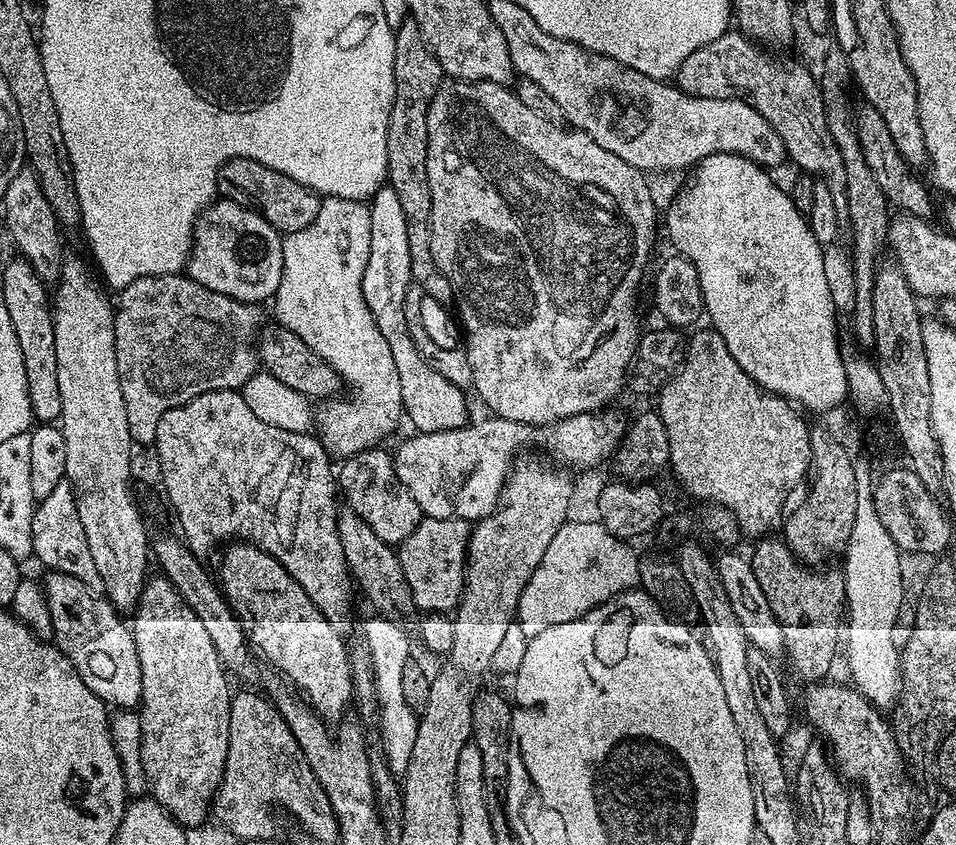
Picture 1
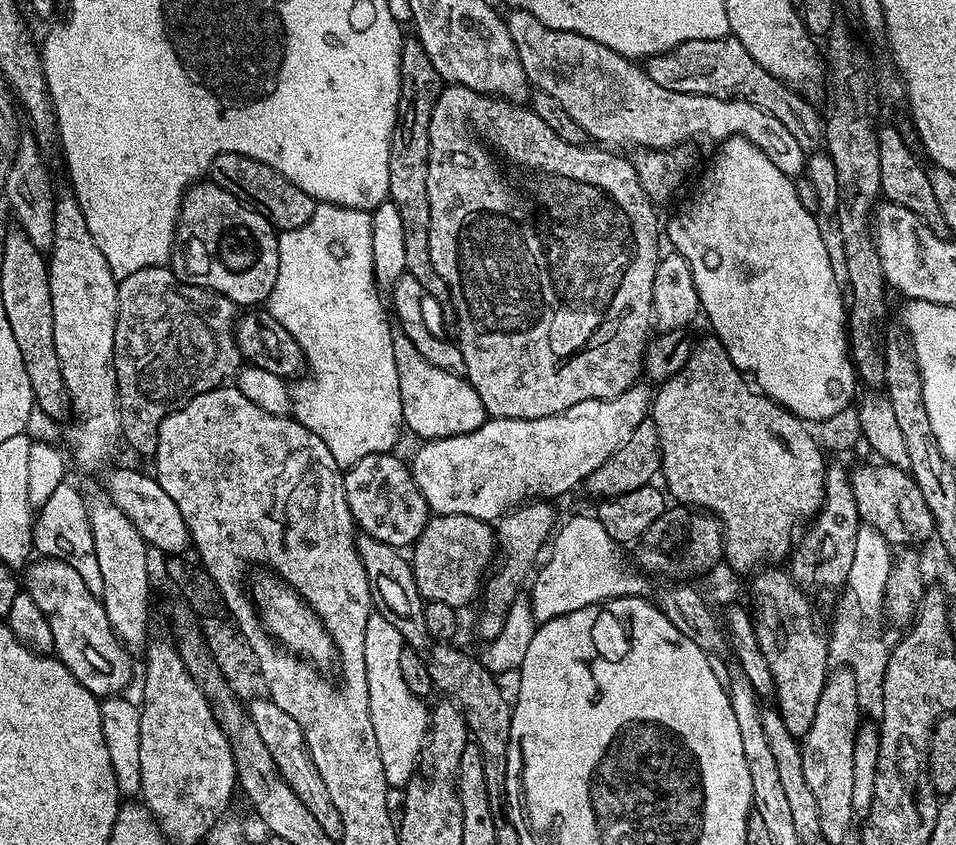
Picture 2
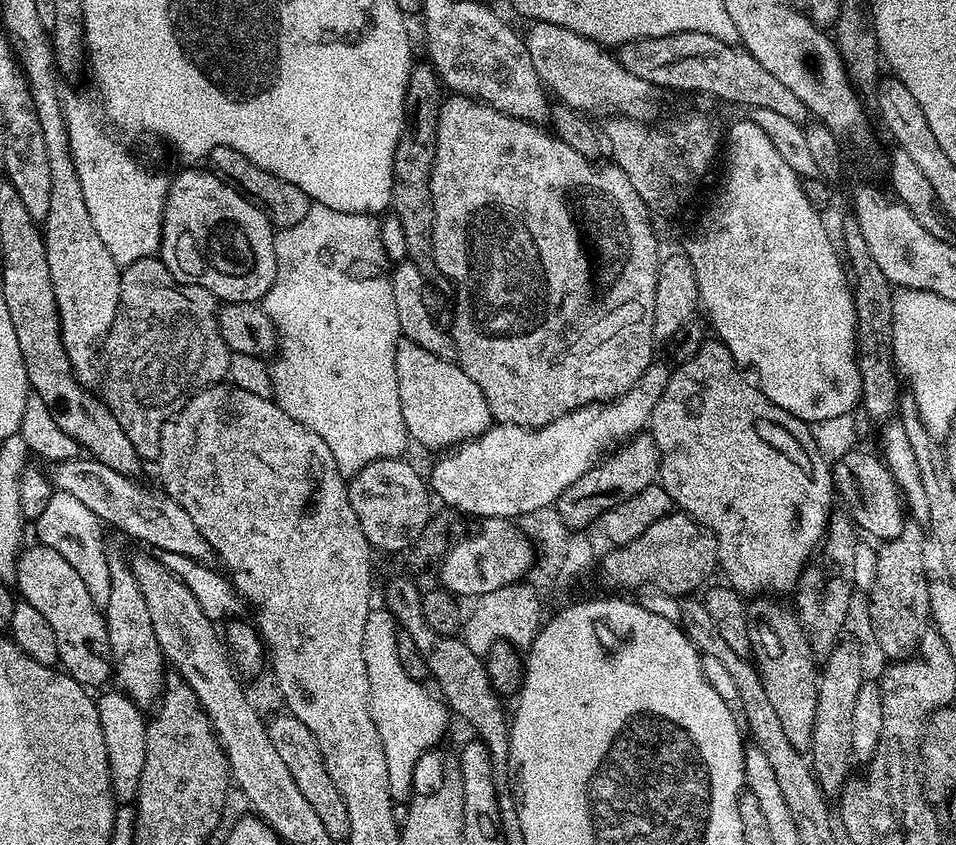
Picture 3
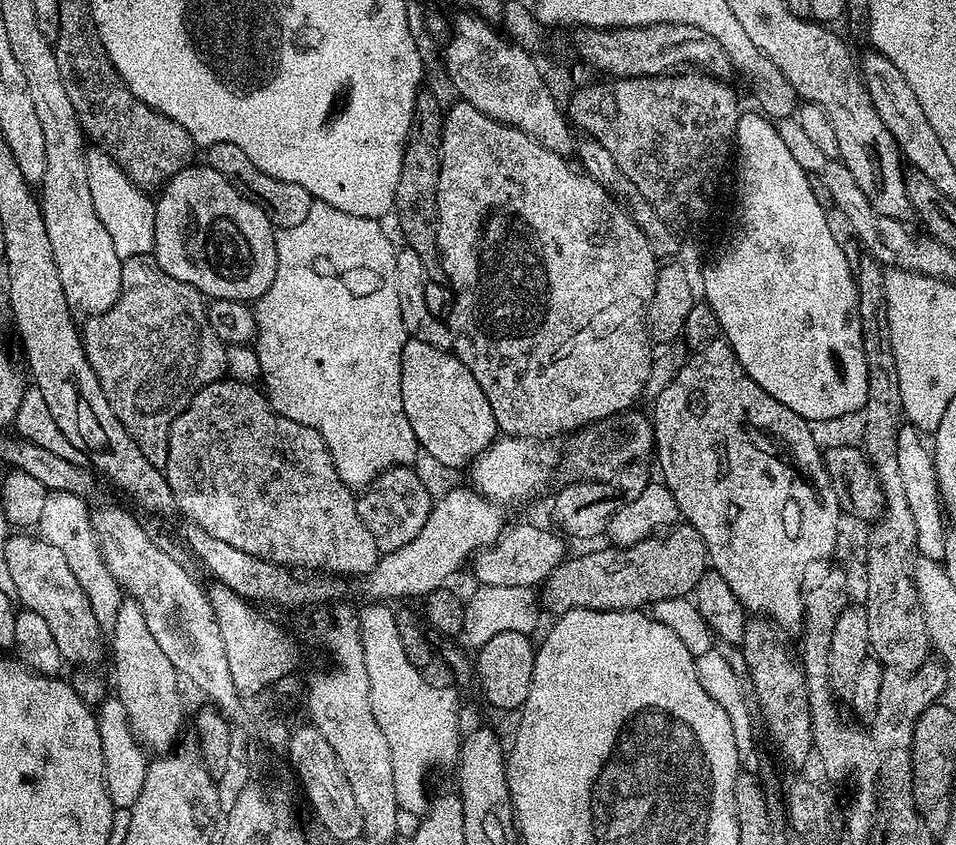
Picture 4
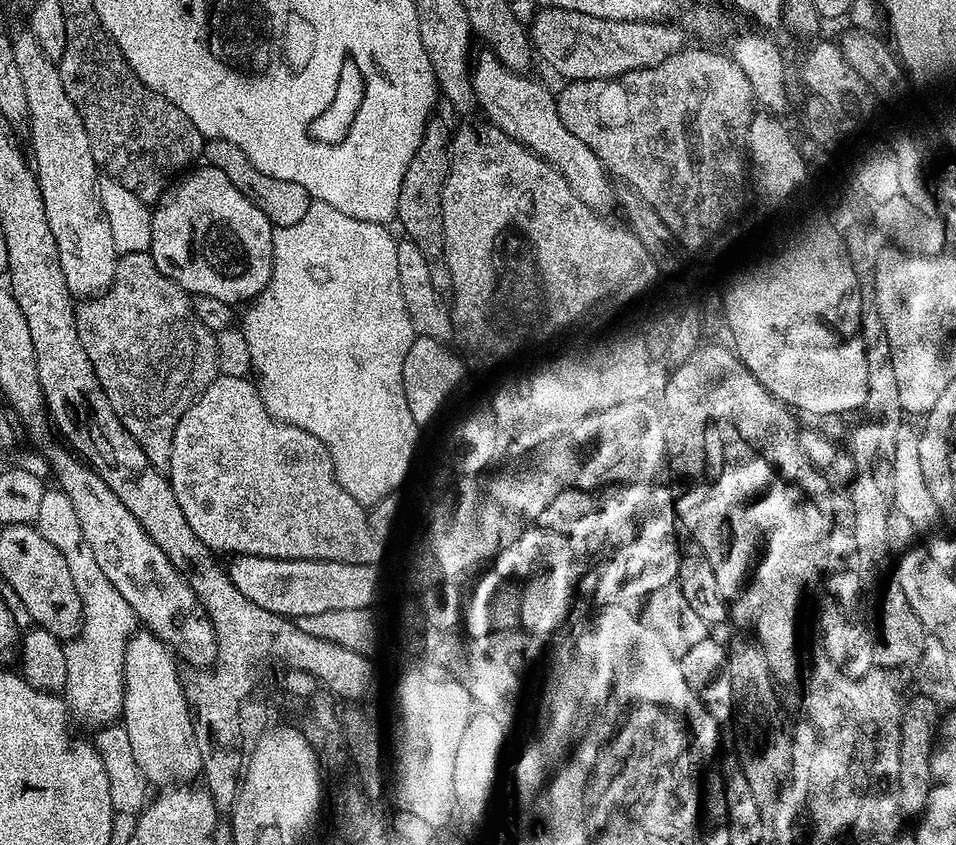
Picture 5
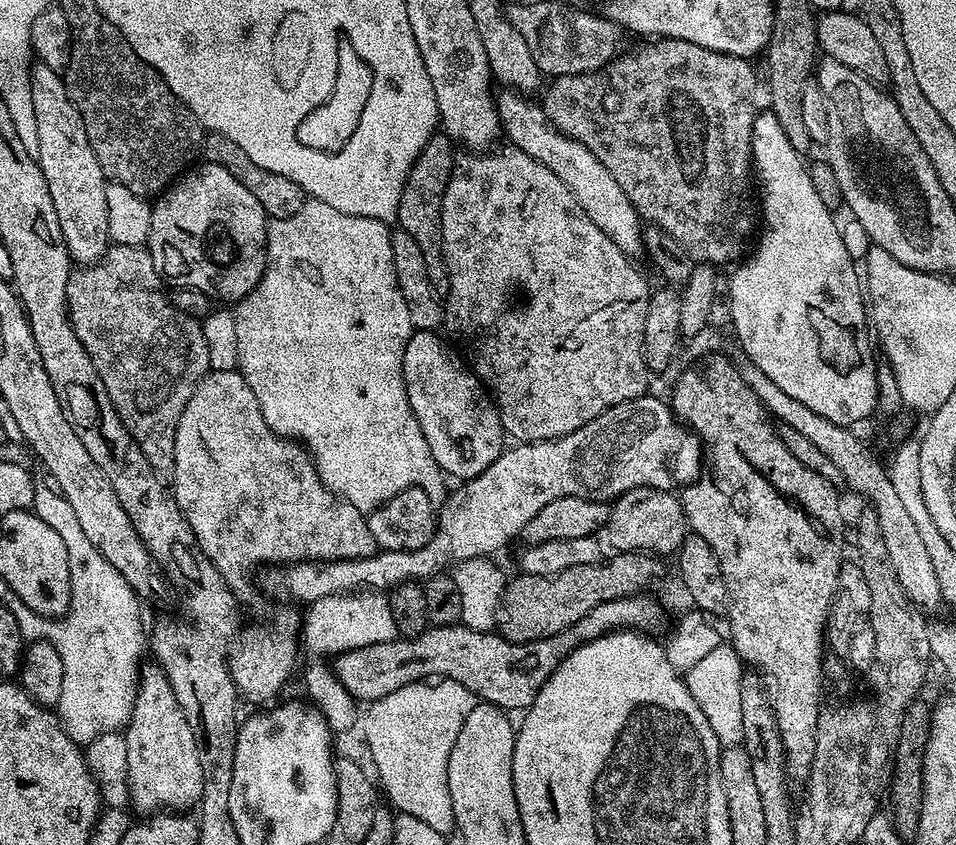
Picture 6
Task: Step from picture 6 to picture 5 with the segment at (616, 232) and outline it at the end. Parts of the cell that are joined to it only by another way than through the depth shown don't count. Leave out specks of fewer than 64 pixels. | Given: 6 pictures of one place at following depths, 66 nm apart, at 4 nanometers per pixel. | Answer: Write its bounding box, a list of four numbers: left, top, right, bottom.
[470,50,612,213]

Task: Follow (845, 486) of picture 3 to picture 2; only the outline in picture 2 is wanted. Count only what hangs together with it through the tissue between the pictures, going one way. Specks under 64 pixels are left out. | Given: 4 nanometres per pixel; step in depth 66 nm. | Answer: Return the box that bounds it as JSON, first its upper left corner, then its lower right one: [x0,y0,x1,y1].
[850,464,936,546]

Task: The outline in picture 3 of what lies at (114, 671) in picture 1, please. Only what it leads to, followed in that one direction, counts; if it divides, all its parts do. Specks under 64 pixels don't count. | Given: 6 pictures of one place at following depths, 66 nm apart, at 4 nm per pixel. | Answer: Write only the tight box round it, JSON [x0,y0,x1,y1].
[14,542,114,686]

